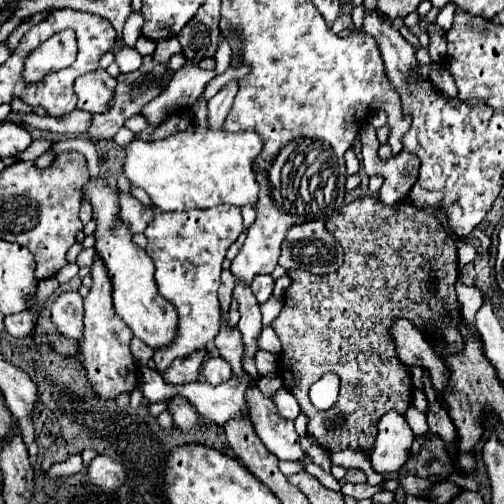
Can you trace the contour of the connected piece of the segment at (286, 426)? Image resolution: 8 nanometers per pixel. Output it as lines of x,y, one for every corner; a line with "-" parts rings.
249,378
249,384
247,384
247,406
249,406
249,410
251,410
251,420
253,420
253,426
255,426
255,430
257,430
257,436
263,440
263,444
267,446
269,452
273,452
279,460
301,460
301,462
305,464
305,472
309,472
309,474
313,474
315,478
319,478
319,482
321,482
323,486
327,486
327,488
331,488
331,490
339,490
339,488
341,488
339,482
337,482
329,472
323,472
319,466
315,466
315,464
305,456
305,452
303,452
301,446
299,446
299,436
297,436
297,432
295,432
295,428
293,428
293,422
291,422
291,420
287,422
285,418
281,418
281,416
277,414
277,408
275,408
275,404
273,404
273,400
259,390
255,378

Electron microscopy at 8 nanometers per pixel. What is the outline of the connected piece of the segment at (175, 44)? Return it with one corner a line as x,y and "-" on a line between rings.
171,36
171,38
165,38
165,40
157,40
157,50
153,54
155,60
159,62
167,62
171,54
175,52
181,52
181,46
179,46
179,40
177,36

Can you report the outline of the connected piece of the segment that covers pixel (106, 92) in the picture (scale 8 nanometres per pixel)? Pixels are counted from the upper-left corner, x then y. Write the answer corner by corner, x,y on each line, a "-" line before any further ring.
97,68
95,72
87,72
85,76
79,76
75,80
75,94
79,96
77,108
87,110
91,114
105,112
109,106
109,100
113,98
117,82
113,76
107,74
107,70

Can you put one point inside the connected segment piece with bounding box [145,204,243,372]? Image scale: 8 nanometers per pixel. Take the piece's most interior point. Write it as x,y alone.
188,247

